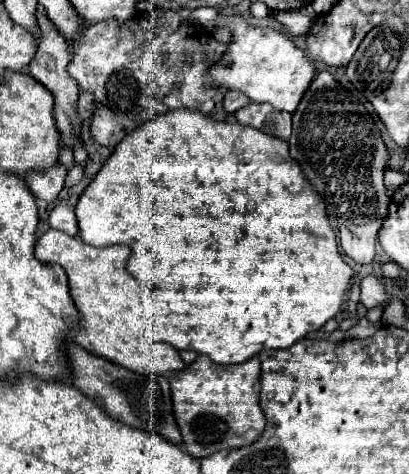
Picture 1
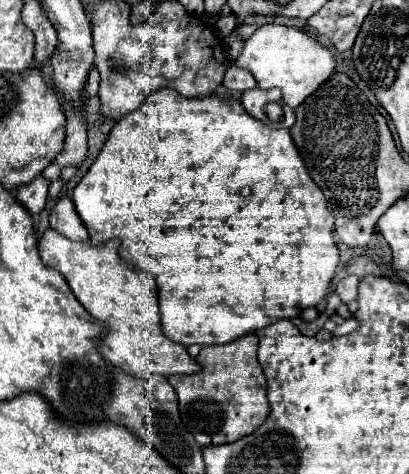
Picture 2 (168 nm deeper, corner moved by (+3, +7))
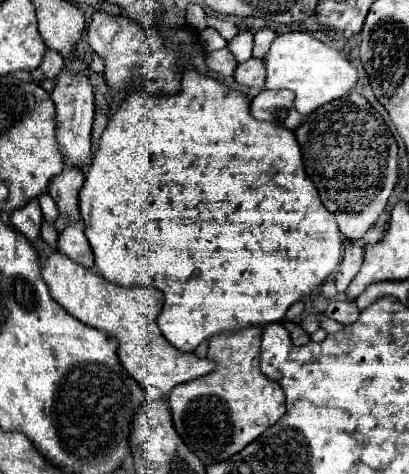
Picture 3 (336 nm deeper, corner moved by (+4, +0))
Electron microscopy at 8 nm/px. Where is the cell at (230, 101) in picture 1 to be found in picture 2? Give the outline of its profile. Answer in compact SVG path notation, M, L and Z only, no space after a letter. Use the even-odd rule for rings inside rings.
M230 64L228 72L224 74L224 86L228 90L250 90L256 88L256 80L250 72L244 72L244 68L236 68L236 64Z

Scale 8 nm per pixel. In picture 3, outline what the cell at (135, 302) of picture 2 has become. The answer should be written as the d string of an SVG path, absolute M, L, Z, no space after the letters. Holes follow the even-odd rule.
M53 251L43 265L43 279L49 285L51 295L79 321L113 335L119 341L117 355L125 371L143 385L153 385L169 395L175 385L187 383L191 379L203 377L215 369L215 363L207 359L197 359L193 353L183 353L175 349L161 335L157 327L157 315L163 307L161 291L155 287L121 287L103 279L97 271L83 267L81 263L69 259L67 255Z

